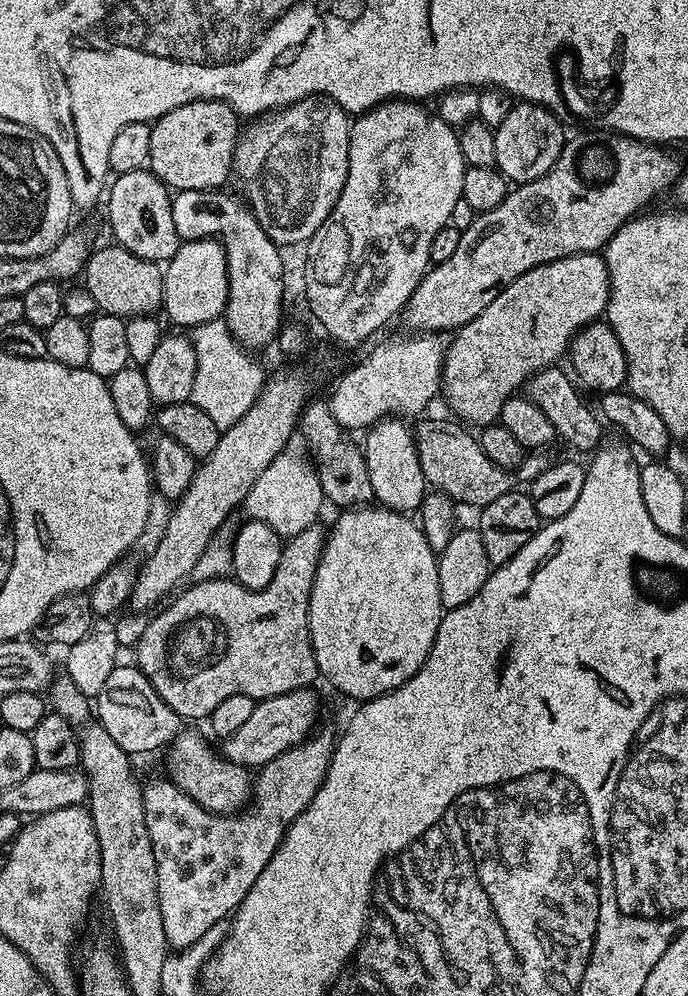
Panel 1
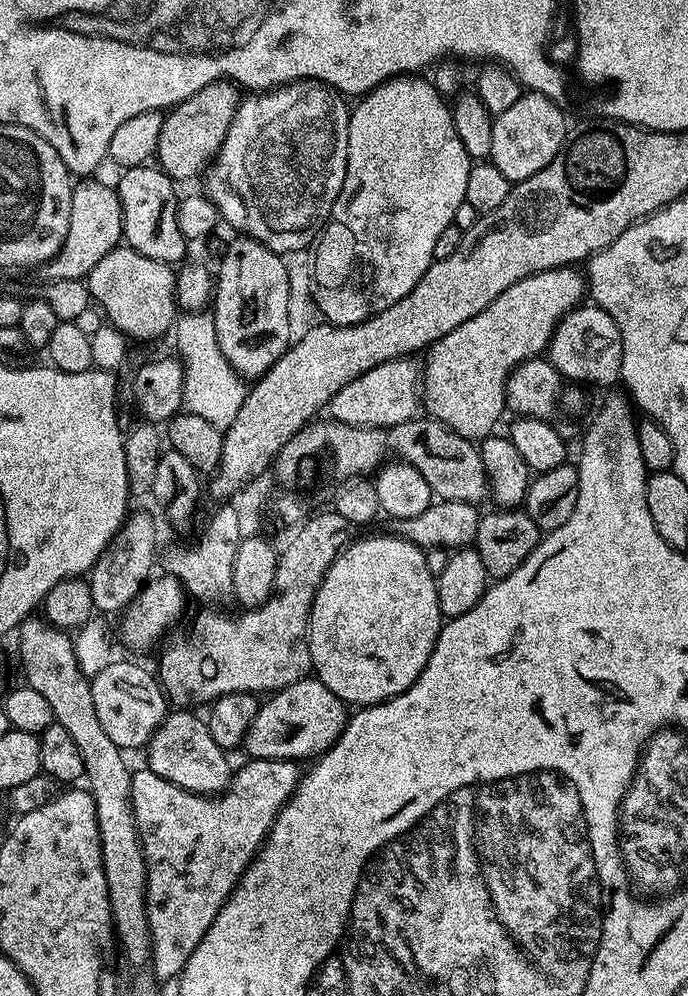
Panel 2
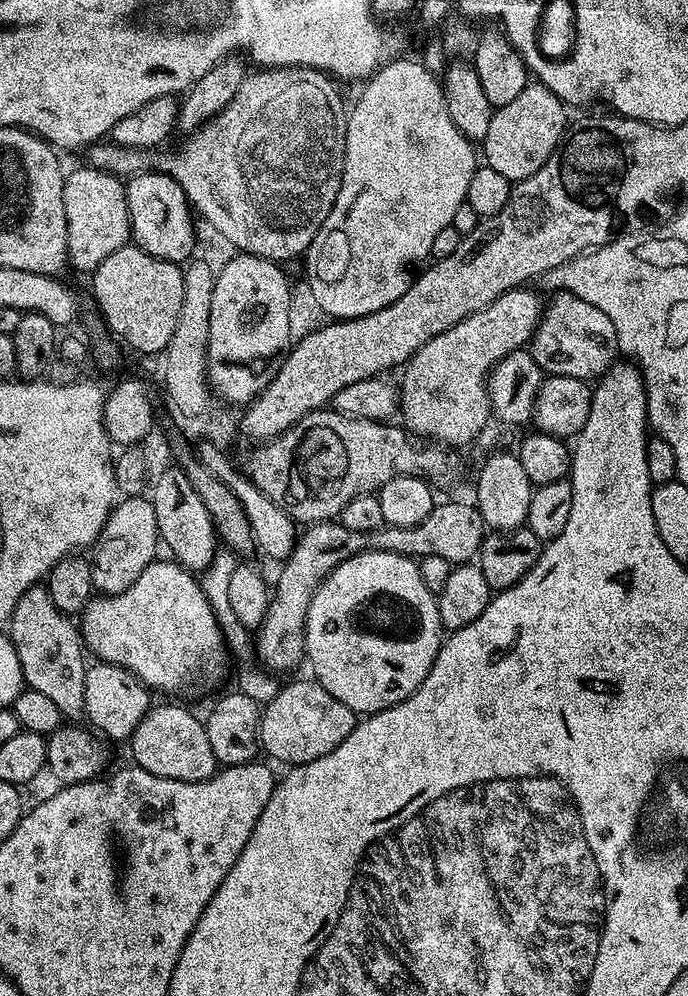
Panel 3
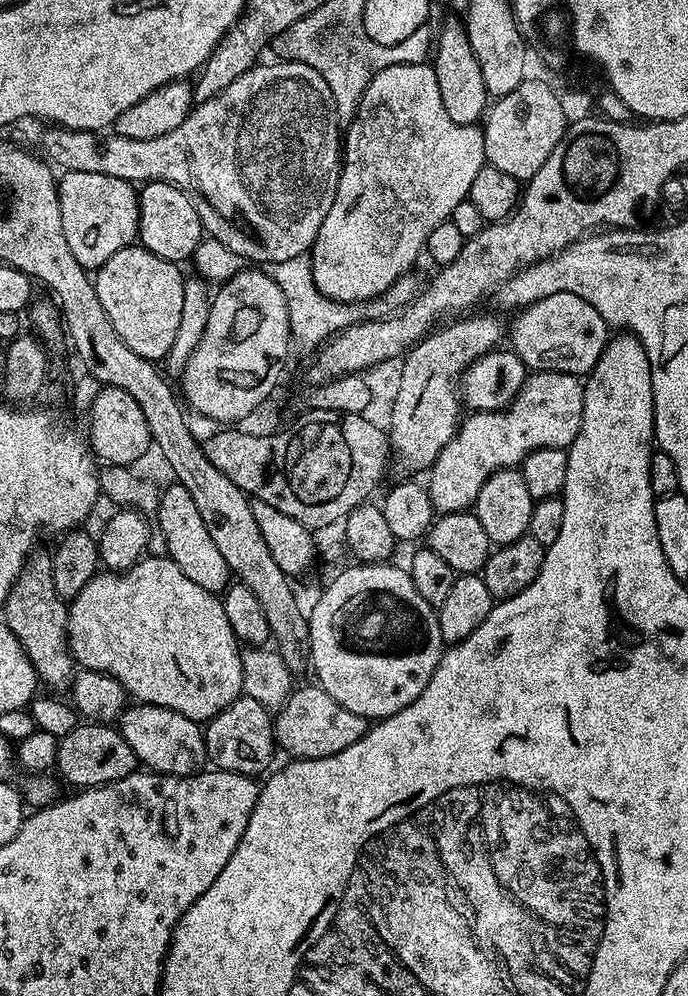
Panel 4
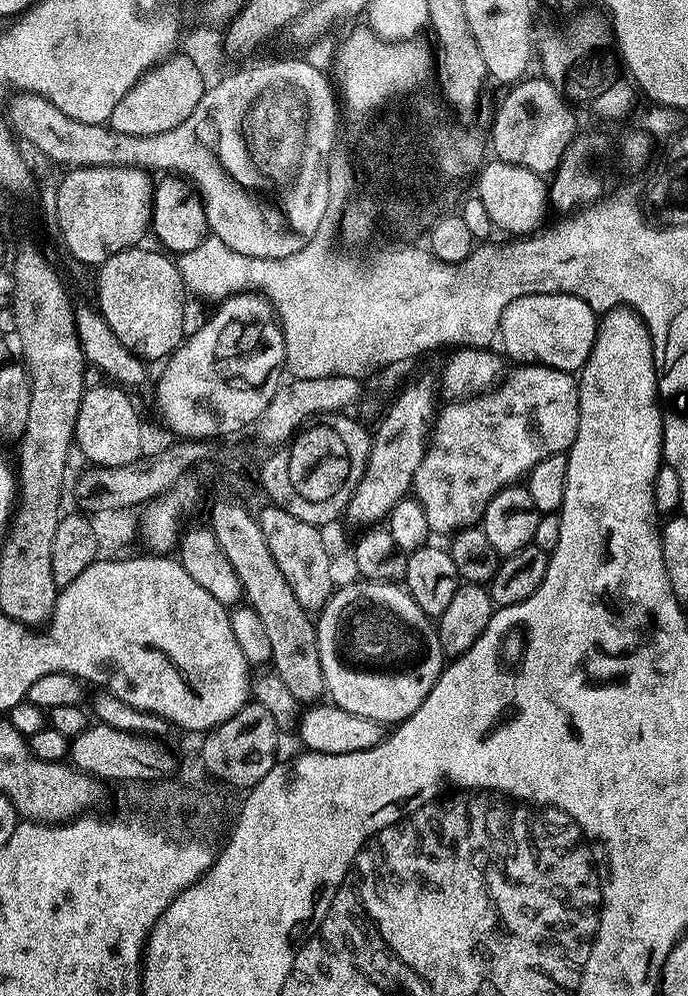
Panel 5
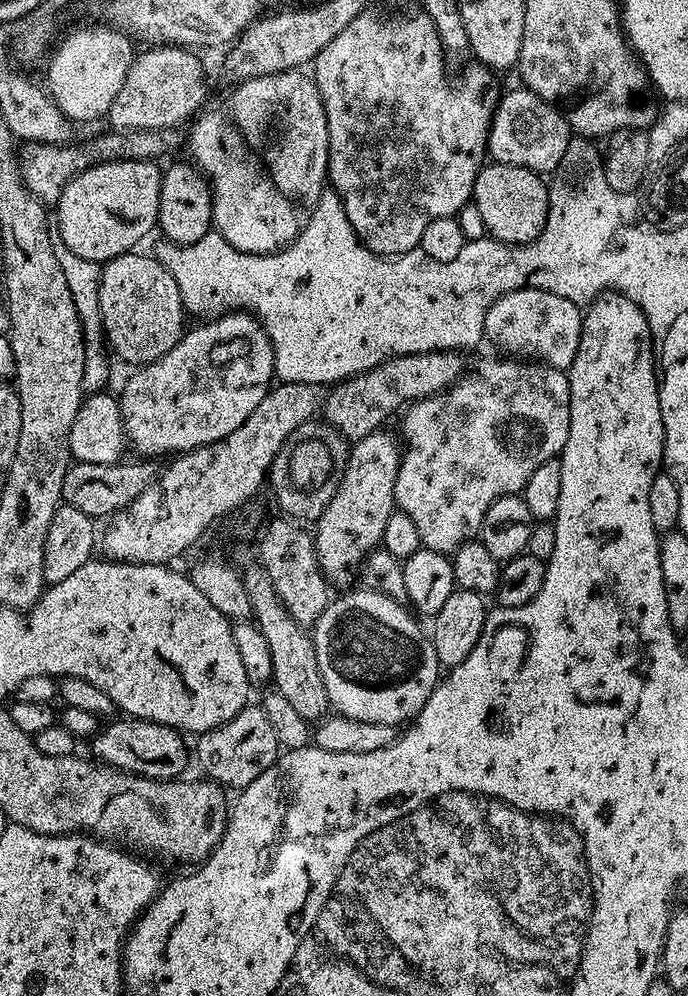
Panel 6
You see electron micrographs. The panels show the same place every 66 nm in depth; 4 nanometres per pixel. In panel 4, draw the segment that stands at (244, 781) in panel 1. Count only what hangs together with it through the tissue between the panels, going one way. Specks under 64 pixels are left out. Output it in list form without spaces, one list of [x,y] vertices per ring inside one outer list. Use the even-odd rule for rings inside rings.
[[[132,704],[121,712],[118,727],[137,761],[151,771],[161,775],[190,776],[205,767],[204,728],[177,711],[153,704]]]

